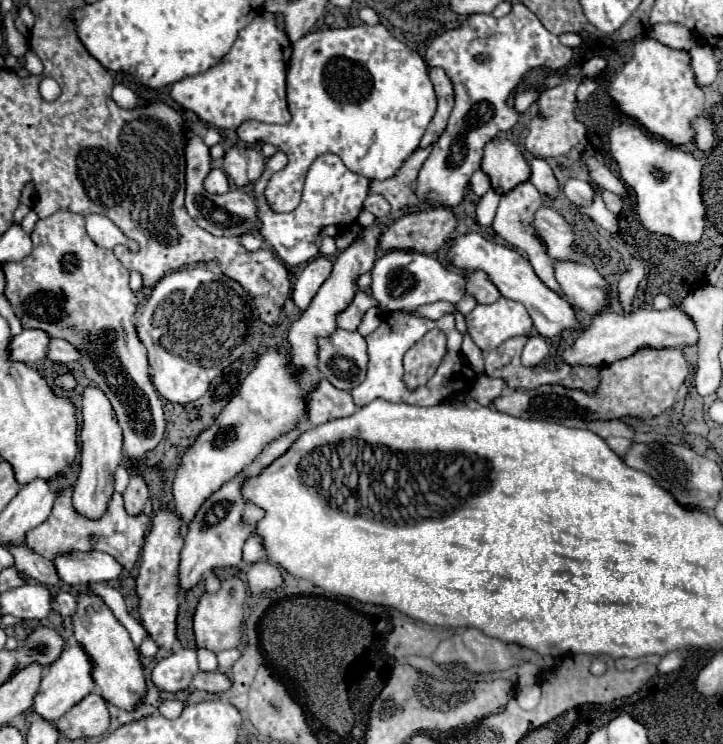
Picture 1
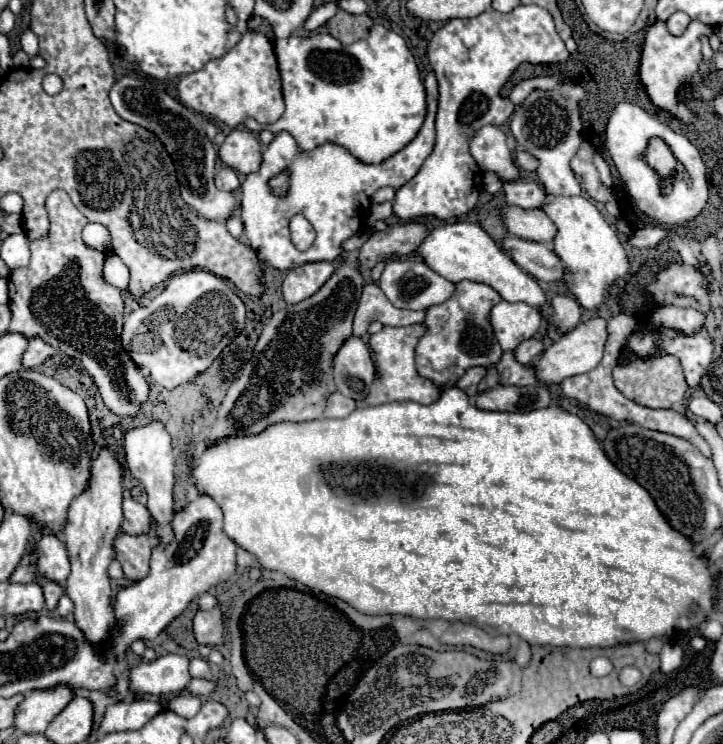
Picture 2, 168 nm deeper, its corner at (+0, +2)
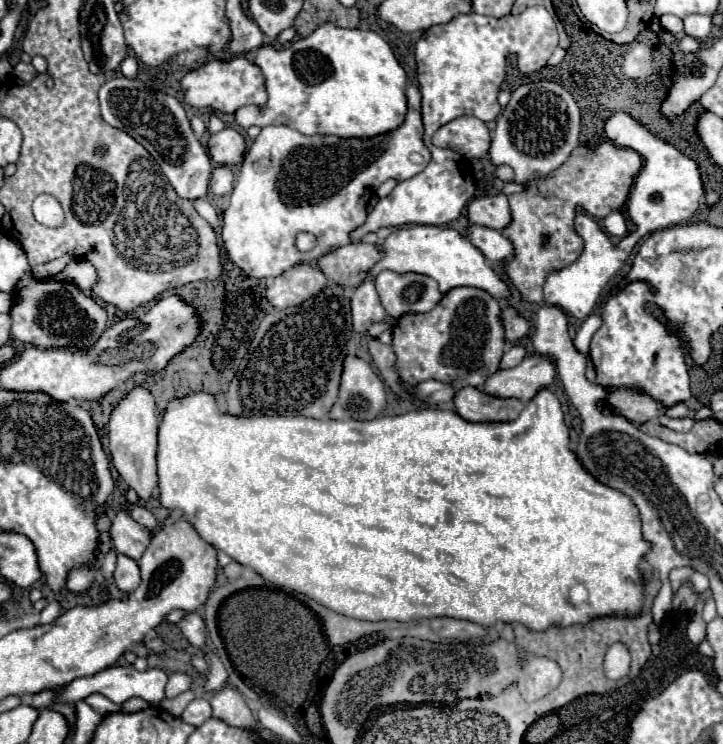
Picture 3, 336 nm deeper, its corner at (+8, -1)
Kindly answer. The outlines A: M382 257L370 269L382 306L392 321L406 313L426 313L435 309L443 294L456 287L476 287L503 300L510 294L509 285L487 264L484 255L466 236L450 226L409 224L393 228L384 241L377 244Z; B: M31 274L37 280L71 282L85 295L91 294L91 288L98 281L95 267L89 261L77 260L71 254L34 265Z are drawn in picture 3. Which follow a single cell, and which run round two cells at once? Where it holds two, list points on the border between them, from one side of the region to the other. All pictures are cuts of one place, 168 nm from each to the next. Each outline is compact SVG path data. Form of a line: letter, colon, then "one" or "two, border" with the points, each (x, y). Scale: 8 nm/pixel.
A: two, border (374, 279), (384, 269), (401, 273), (417, 272), (430, 276), (438, 284), (442, 294)
B: two, border (75, 259), (70, 260), (59, 271), (47, 278)

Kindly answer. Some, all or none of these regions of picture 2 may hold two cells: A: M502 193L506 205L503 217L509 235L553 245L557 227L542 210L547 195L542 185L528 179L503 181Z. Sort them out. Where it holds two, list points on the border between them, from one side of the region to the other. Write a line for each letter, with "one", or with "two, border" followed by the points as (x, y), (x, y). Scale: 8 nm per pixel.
A: two, border (506, 206), (523, 207), (540, 207)

